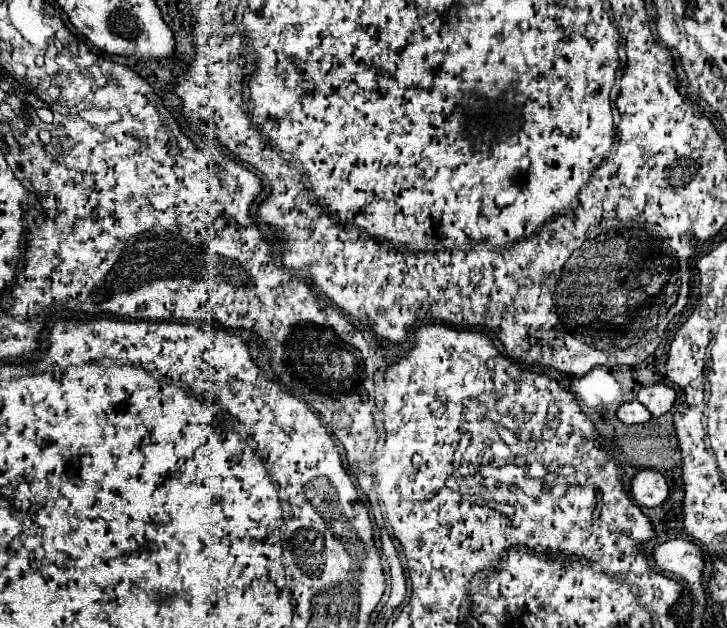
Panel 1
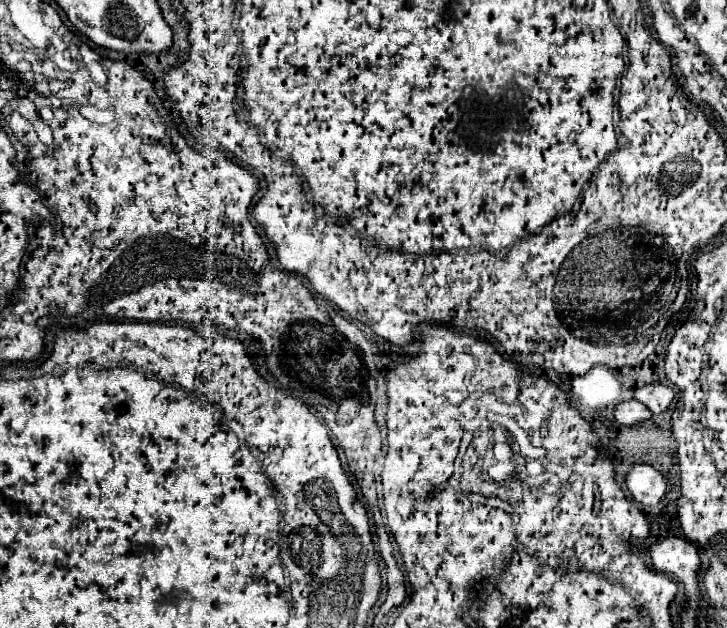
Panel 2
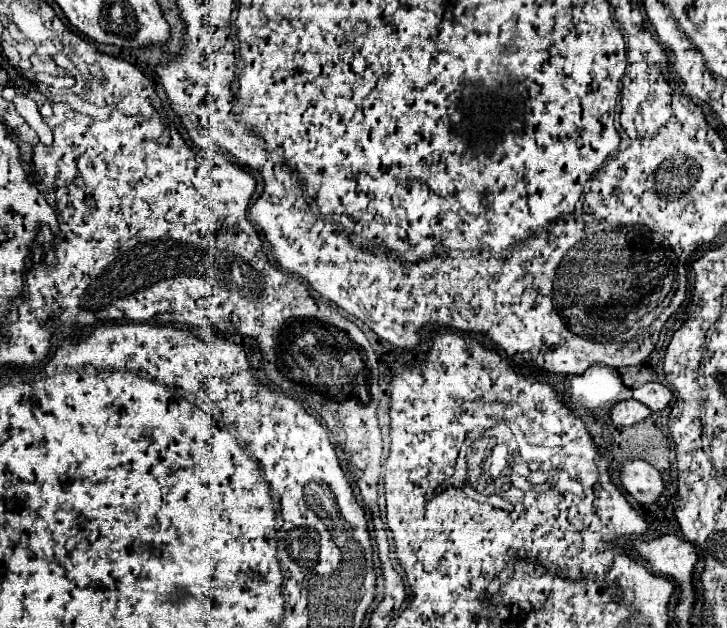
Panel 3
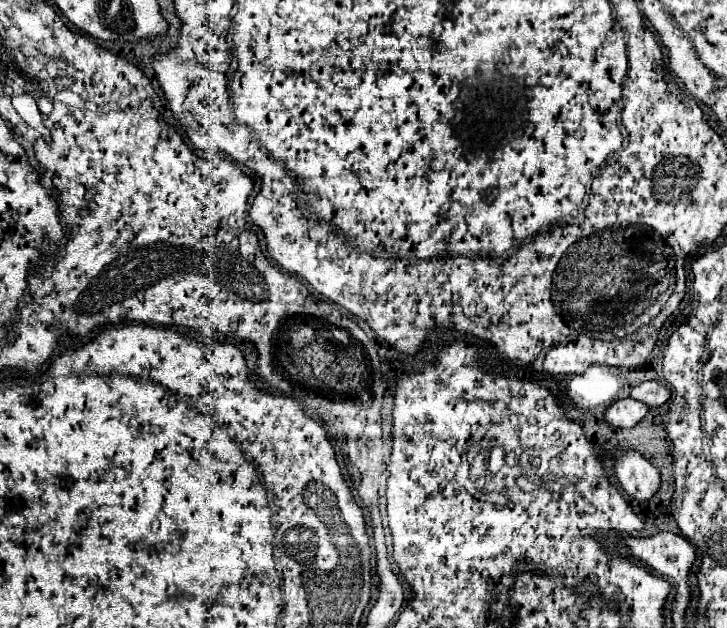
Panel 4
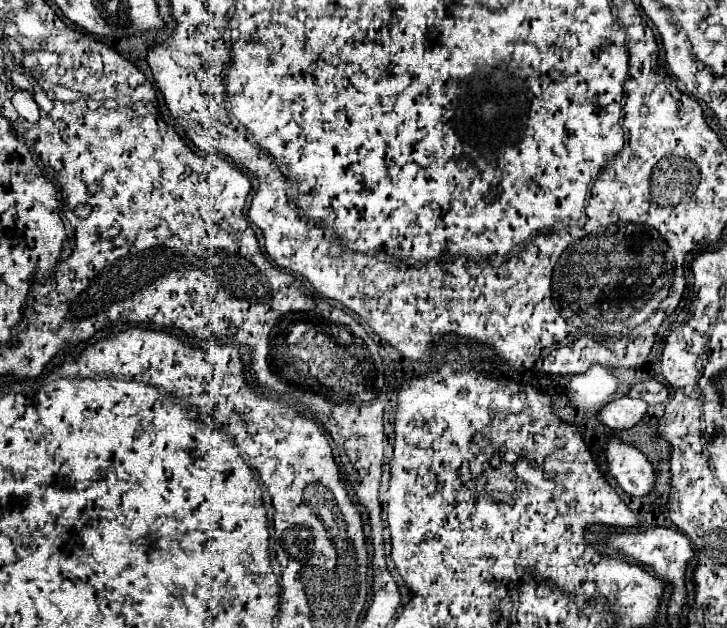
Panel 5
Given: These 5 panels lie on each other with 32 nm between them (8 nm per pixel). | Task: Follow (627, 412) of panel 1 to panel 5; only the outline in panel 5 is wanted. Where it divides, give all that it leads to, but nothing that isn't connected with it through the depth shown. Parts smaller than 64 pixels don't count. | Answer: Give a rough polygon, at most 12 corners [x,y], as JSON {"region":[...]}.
{"region":[[624,396],[606,404],[598,418],[612,430],[638,424],[648,404]]}

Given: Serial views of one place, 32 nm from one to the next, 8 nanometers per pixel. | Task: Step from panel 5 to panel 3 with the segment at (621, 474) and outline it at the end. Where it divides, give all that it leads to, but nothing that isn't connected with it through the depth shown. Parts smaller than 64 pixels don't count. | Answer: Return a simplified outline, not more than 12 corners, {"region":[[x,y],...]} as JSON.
{"region":[[642,460],[624,464],[622,484],[640,504],[664,490],[660,472]]}

